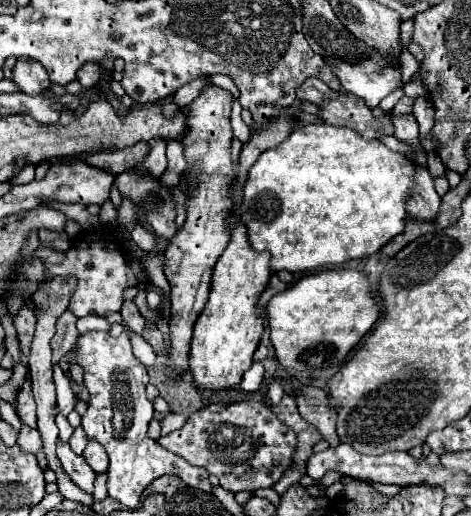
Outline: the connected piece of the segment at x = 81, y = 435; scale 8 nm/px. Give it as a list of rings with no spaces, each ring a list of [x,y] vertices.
[[[76,427],[68,443],[70,443],[70,447],[72,447],[72,451],[74,451],[76,455],[82,455],[82,451],[84,451],[84,447],[86,447],[86,441],[88,441],[88,437],[86,437],[86,433],[82,431],[82,427]]]

